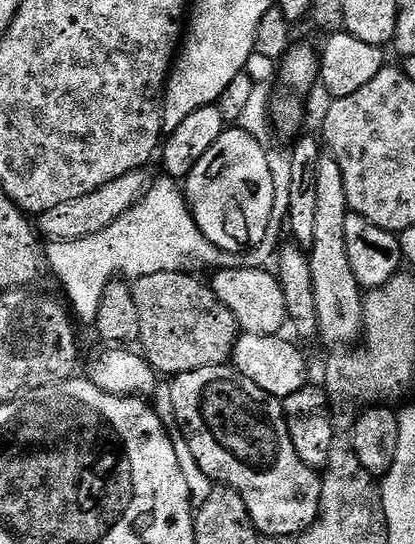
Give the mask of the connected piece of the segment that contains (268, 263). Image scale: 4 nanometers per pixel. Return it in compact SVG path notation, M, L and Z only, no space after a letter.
M166 175L160 176L161 179L155 180L148 186L146 193L140 197L137 204L134 205L120 219L115 219L109 227L102 231L97 231L96 235L86 236L85 239L71 241L50 241L44 246L46 266L48 270L53 271L59 279L70 305L72 314L76 320L87 327L92 326L97 317L97 311L93 311L95 303L100 303L102 292L108 286L111 280L118 277L127 281L134 281L144 276L155 275L155 273L169 272L196 272L197 269L264 269L267 273L278 276L280 267L279 252L283 239L281 239L281 227L279 222L271 224L271 231L267 233L265 239L253 248L241 253L225 252L209 239L199 227L196 219L191 213L190 205L183 196L183 189L176 178L170 178Z

